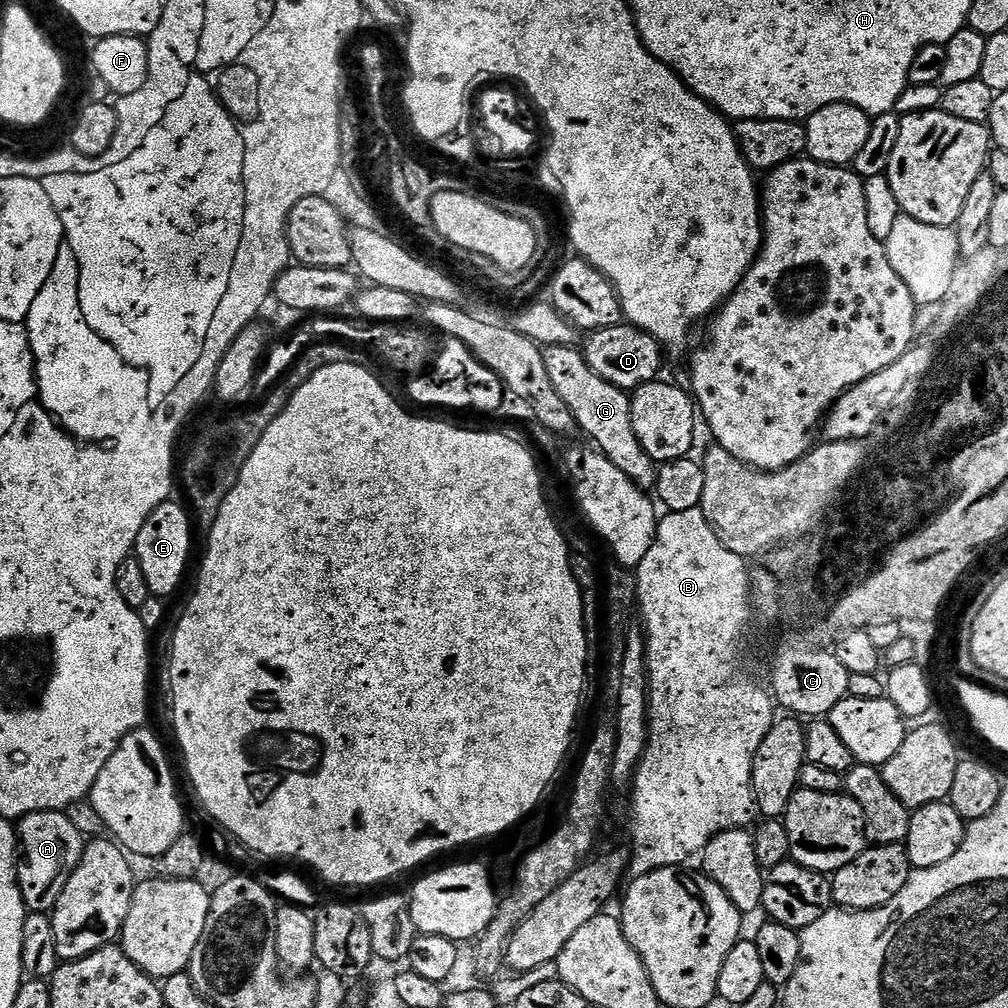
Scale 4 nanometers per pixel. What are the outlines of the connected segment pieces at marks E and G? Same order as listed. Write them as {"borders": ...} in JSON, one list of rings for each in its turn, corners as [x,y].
{"borders":[[[[169,502],[158,506],[158,510],[154,510],[150,518],[146,518],[136,539],[134,554],[142,566],[142,571],[146,573],[146,582],[153,596],[161,598],[168,598],[183,582],[184,571],[188,568],[188,555],[192,552],[193,521],[190,519],[189,509],[183,503],[180,504]]],[[[550,344],[543,349],[546,375],[554,391],[566,402],[566,410],[574,418],[577,429],[589,436],[591,443],[634,482],[634,486],[645,490],[655,489],[658,465],[642,450],[642,442],[634,434],[632,421],[632,397],[625,389],[606,382],[586,362],[583,351],[570,344]]]]}

